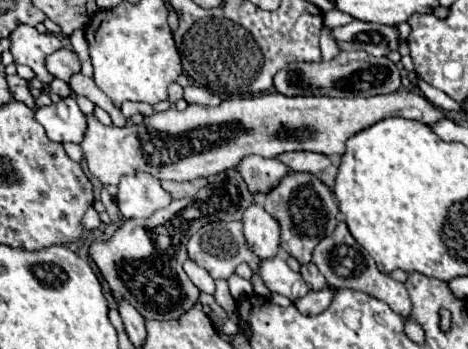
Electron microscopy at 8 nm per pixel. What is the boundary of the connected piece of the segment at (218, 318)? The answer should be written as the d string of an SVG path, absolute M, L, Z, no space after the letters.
M200 293L199 302L201 304L205 304L206 302L207 304L210 305L212 309L210 319L214 324L221 323L228 318L228 315L225 312L225 310L217 304L212 295L206 293Z

